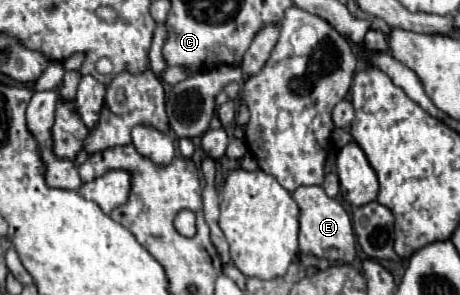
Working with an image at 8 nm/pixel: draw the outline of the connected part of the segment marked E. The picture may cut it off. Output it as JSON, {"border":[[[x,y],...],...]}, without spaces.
{"border":[[[320,185],[298,187],[292,193],[292,197],[300,207],[300,235],[298,235],[300,251],[316,257],[324,257],[324,259],[352,263],[352,259],[356,257],[356,249],[354,249],[352,223],[346,209],[336,199],[328,197]]]}

